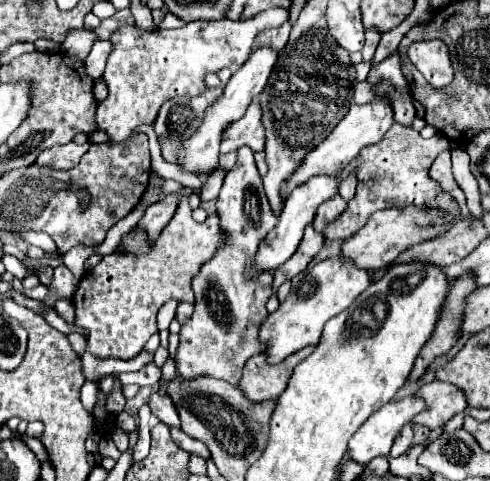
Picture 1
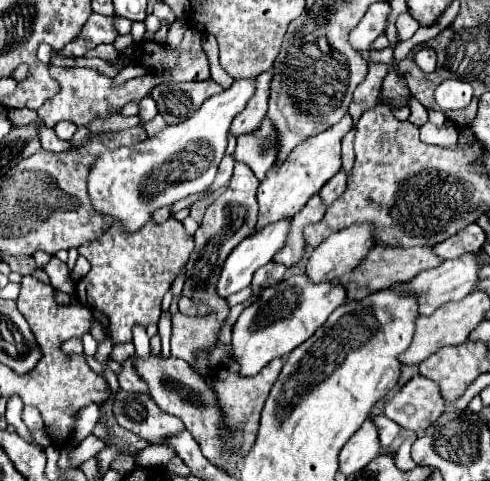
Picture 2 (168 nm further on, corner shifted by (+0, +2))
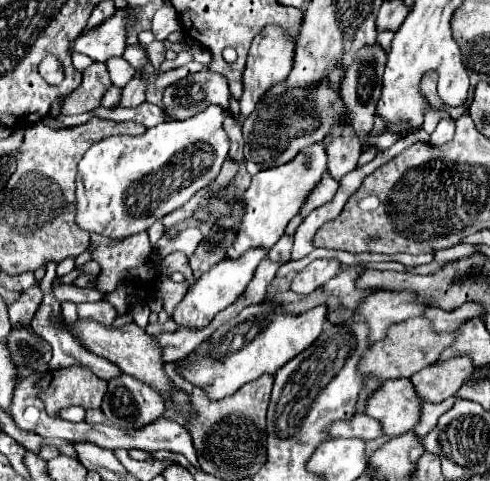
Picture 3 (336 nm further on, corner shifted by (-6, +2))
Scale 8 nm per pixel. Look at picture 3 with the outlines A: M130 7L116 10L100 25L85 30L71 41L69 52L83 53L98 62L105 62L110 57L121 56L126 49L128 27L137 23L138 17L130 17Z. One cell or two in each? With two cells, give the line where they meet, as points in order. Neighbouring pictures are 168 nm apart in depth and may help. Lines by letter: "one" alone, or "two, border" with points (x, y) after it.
A: one

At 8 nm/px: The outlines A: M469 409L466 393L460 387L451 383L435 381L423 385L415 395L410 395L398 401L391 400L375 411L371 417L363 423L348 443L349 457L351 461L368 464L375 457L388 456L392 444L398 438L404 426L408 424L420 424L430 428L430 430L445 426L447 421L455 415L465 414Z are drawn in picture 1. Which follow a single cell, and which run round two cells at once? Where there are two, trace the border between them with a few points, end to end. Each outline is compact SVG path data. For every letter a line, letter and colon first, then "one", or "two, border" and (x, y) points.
A: two, border (416, 394), (424, 401), (424, 405), (412, 419), (413, 423)

